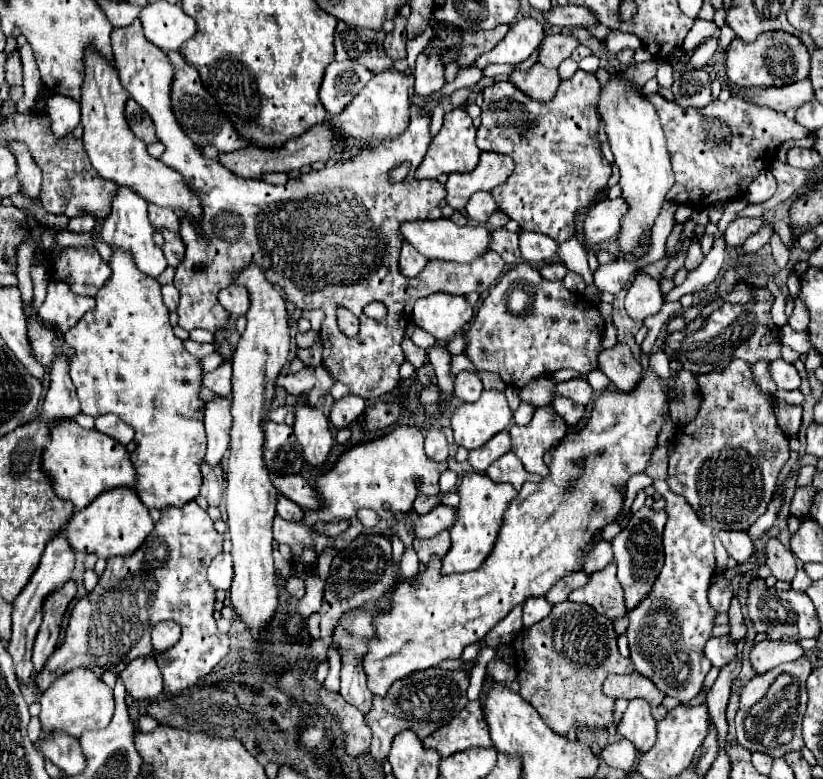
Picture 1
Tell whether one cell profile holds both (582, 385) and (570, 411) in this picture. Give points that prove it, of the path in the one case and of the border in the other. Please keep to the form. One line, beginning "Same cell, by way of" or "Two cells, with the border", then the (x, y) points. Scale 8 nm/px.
Two cells, with the border (553, 399), (559, 397), (567, 398), (573, 400), (574, 402), (577, 402), (578, 404), (585, 405)

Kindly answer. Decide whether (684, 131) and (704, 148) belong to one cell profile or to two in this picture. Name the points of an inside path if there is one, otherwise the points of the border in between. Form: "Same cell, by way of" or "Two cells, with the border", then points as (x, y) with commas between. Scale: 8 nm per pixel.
Same cell, by way of (692, 143)

